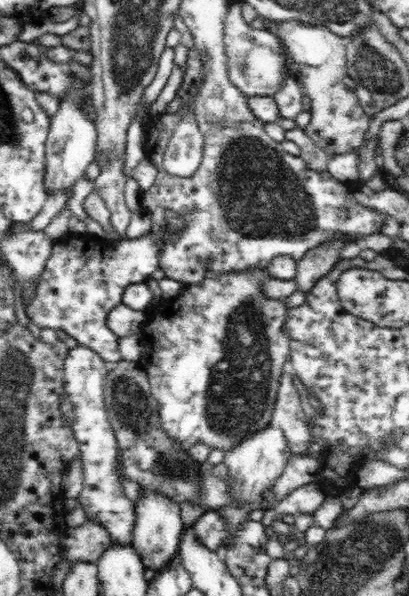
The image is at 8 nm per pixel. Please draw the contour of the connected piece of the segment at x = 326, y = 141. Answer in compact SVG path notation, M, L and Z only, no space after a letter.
M299 21L278 23L274 33L286 48L288 58L299 64L304 94L312 103L312 120L304 129L305 133L330 157L358 151L365 142L371 118L364 113L357 95L346 90L342 83L347 74L347 40L324 26Z

